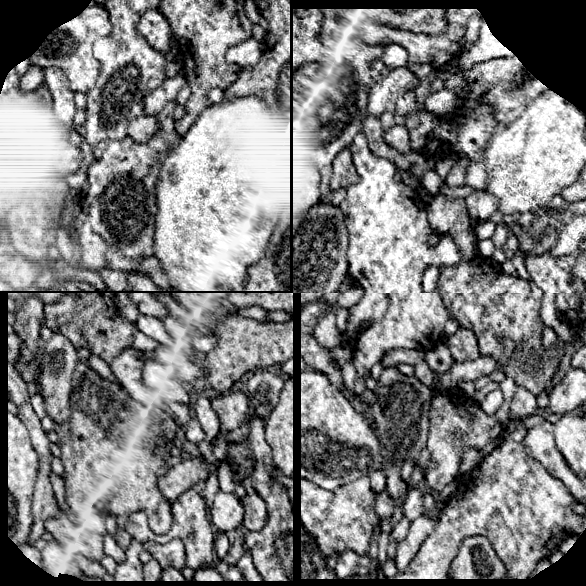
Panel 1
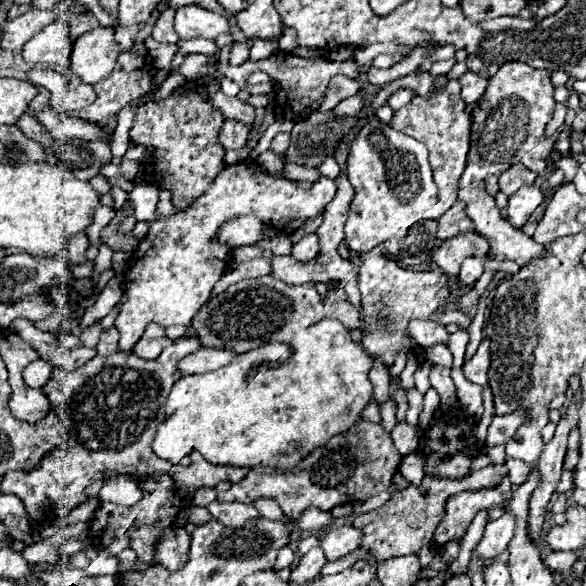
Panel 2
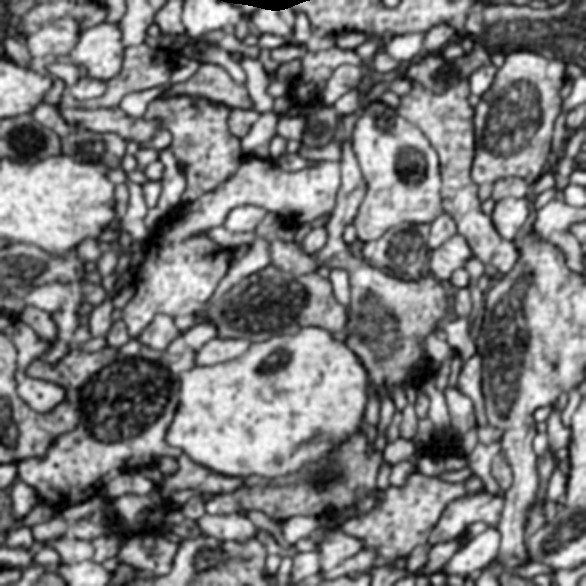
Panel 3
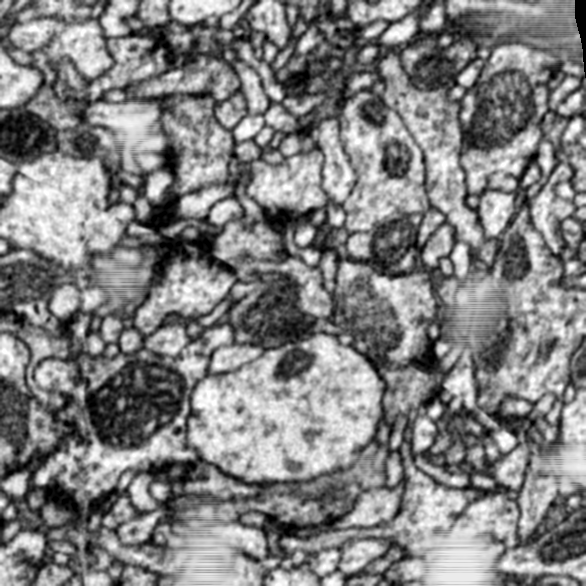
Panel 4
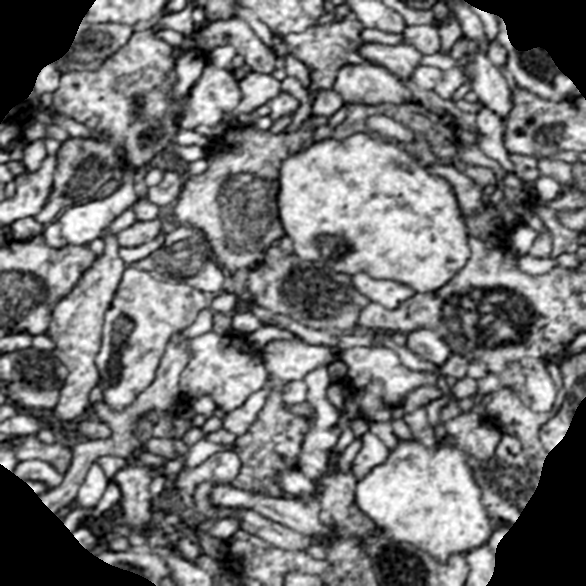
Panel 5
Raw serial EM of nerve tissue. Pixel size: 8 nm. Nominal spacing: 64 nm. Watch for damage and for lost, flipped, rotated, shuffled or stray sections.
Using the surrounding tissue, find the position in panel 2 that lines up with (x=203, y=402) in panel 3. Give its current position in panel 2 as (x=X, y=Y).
(x=193, y=411)

